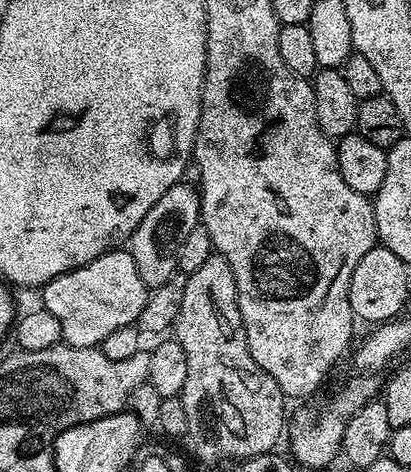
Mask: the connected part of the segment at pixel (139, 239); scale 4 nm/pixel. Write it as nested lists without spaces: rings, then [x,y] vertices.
[[[178,183],[171,187],[171,191],[163,191],[159,203],[143,215],[139,227],[130,235],[127,242],[127,251],[131,259],[135,259],[135,268],[139,271],[139,279],[143,279],[148,290],[163,287],[171,275],[178,273],[177,256],[183,239],[201,220],[201,195],[196,188],[193,189],[186,183]]]

